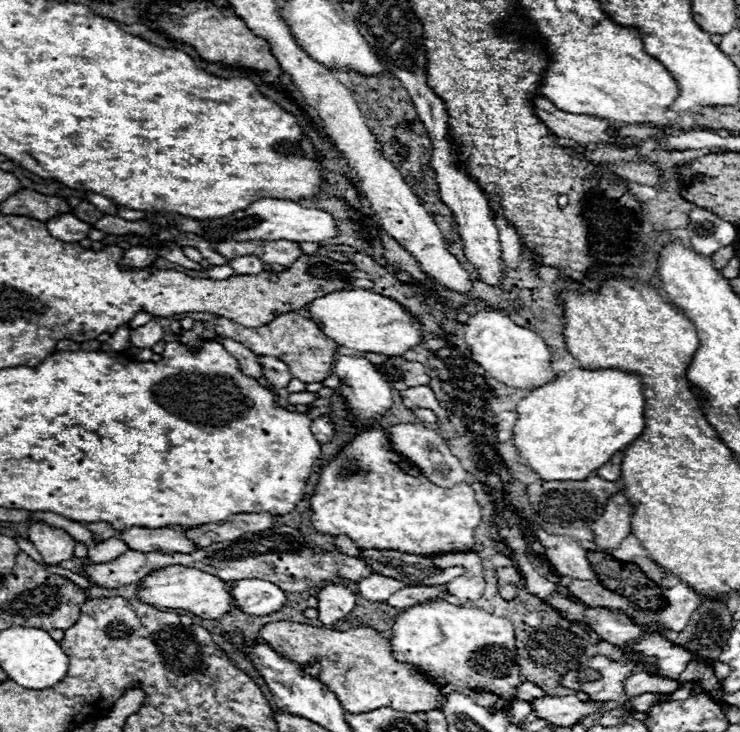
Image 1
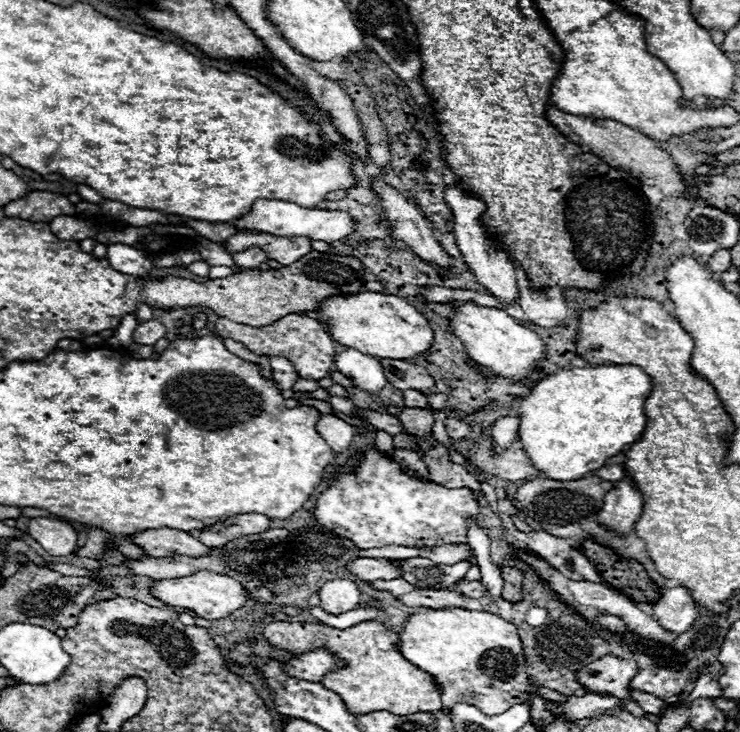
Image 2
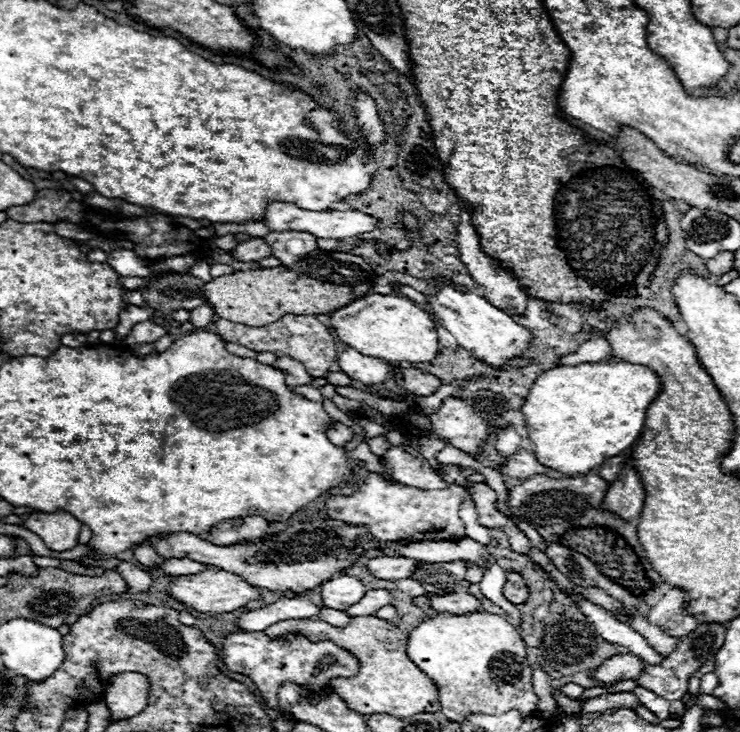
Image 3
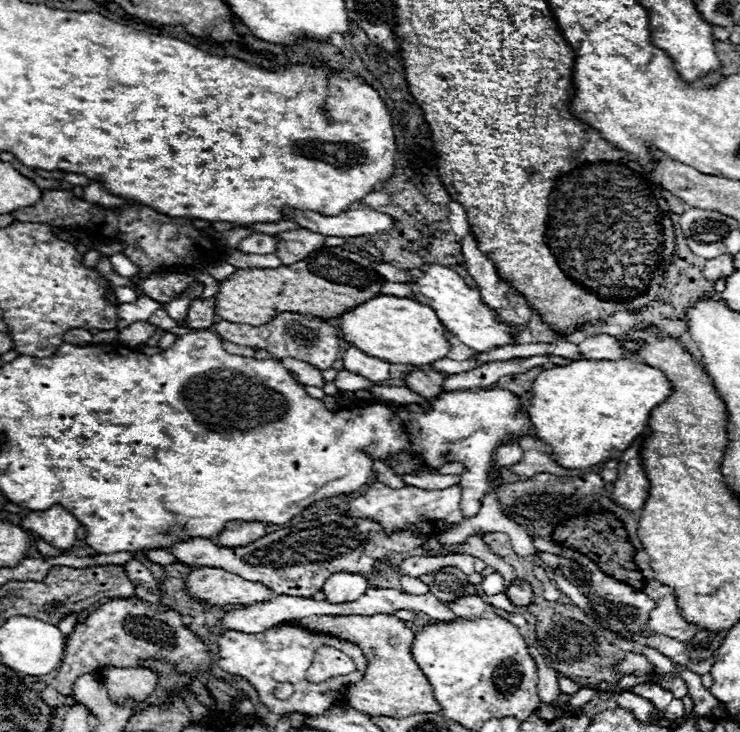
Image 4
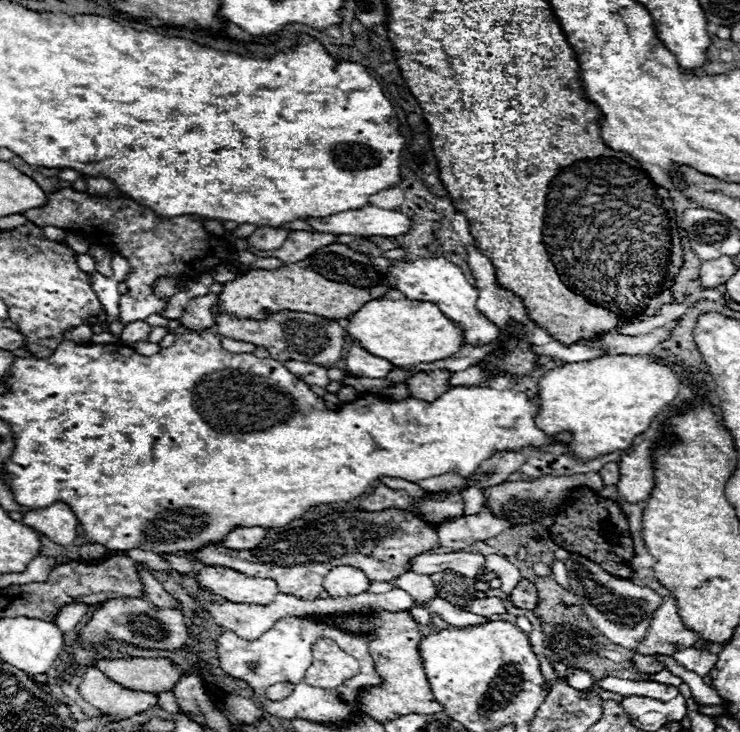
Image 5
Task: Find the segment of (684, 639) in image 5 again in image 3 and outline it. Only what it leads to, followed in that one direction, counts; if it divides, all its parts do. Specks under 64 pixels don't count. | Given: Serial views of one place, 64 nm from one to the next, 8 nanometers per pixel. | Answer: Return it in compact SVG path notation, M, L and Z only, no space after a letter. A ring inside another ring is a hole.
M670 588L664 598L648 612L648 620L658 624L674 638L684 638L698 624L696 616L686 612L686 592L680 588Z

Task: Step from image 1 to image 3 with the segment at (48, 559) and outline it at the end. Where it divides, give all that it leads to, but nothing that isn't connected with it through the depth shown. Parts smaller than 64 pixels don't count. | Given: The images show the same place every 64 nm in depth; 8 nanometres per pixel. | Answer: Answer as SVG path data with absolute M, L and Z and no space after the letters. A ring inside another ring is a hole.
M66 512L30 514L24 522L24 528L40 536L42 542L54 552L66 552L78 544L80 522Z

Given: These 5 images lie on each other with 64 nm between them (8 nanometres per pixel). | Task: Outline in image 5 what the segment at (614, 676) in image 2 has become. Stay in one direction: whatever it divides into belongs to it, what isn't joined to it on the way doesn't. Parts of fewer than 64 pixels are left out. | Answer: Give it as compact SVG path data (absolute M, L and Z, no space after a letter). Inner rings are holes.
M636 654L632 658L632 666L634 666L636 672L642 672L642 674L656 674L656 672L660 672L664 668L656 658L642 656L642 654Z

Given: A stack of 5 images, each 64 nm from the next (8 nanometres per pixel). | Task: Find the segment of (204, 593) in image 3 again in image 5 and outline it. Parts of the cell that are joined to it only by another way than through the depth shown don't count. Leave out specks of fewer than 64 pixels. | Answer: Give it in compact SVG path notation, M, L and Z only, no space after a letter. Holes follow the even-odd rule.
M206 566L196 572L196 582L204 590L238 604L270 604L278 594L276 582L270 578L248 578L220 566Z

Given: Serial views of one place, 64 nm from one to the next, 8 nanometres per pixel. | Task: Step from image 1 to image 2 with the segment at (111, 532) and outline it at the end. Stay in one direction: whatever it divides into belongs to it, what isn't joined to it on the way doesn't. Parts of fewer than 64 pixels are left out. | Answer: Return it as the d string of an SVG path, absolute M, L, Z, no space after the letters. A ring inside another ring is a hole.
M88 528L88 542L82 550L78 550L78 556L86 556L86 558L96 558L102 550L104 550L104 540L106 540L106 532L100 528Z

